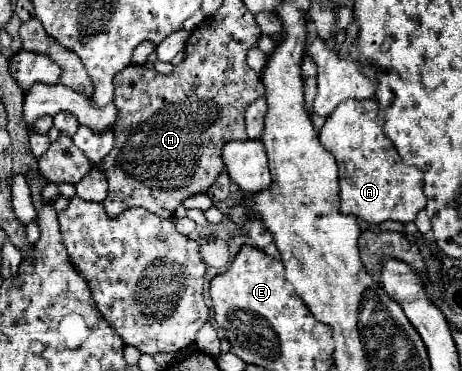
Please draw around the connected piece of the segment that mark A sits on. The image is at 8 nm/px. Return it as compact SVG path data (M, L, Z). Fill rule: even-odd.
M375 98L341 102L327 118L319 138L339 166L339 198L343 214L353 214L371 224L381 224L385 220L407 224L425 208L423 172L417 170L417 166L401 162L393 142L377 124L377 112L379 104Z

